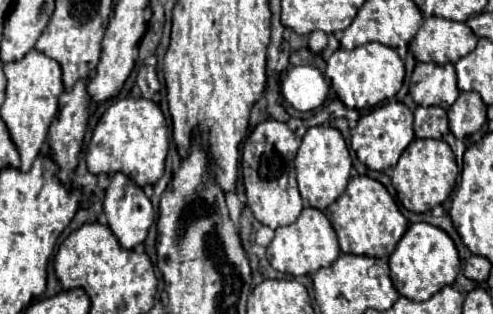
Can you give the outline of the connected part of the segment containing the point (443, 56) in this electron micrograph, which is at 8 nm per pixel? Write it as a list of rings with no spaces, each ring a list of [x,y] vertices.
[[[427,17],[415,39],[409,43],[411,53],[423,63],[457,63],[477,45],[477,35],[459,21]]]

